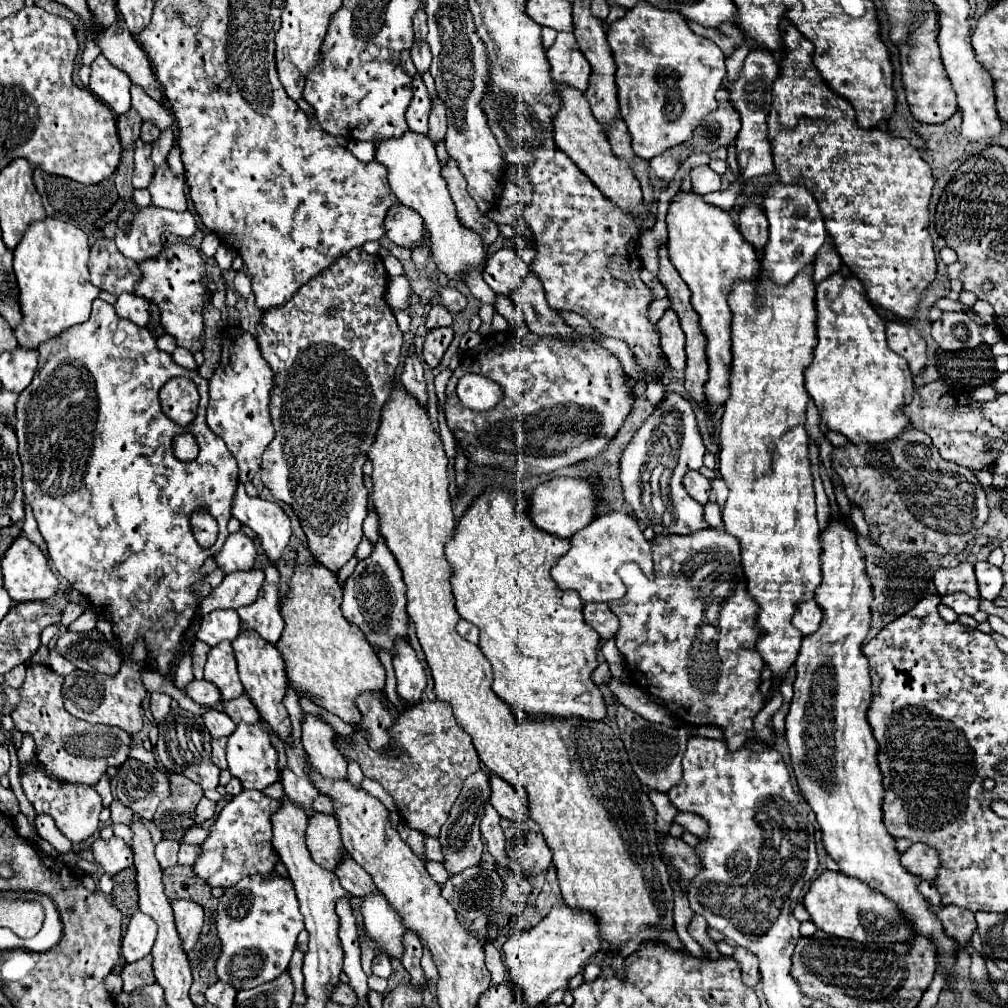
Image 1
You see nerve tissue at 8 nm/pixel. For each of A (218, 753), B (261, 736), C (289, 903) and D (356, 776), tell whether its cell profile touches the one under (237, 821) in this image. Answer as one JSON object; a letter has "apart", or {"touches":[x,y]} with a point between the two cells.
{"A":"apart","B":{"touches":[253,789]},"C":{"touches":[248,876]},"D":"apart"}

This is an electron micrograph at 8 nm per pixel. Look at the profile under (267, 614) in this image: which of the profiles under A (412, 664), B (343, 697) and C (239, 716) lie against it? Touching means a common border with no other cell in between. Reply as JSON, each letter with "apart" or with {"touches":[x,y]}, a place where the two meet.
{"A":"apart","B":{"touches":[283,621]},"C":"apart"}

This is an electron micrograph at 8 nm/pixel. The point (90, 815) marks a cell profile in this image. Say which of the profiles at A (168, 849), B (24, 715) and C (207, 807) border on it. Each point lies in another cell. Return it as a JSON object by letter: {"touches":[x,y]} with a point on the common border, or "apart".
{"A":"apart","B":{"touches":[57,779]},"C":"apart"}

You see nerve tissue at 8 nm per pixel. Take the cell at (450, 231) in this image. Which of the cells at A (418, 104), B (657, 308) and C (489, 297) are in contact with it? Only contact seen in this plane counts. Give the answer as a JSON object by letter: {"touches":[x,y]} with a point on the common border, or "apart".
{"A":{"touches":[418,133]},"B":"apart","C":{"touches":[471,271]}}

